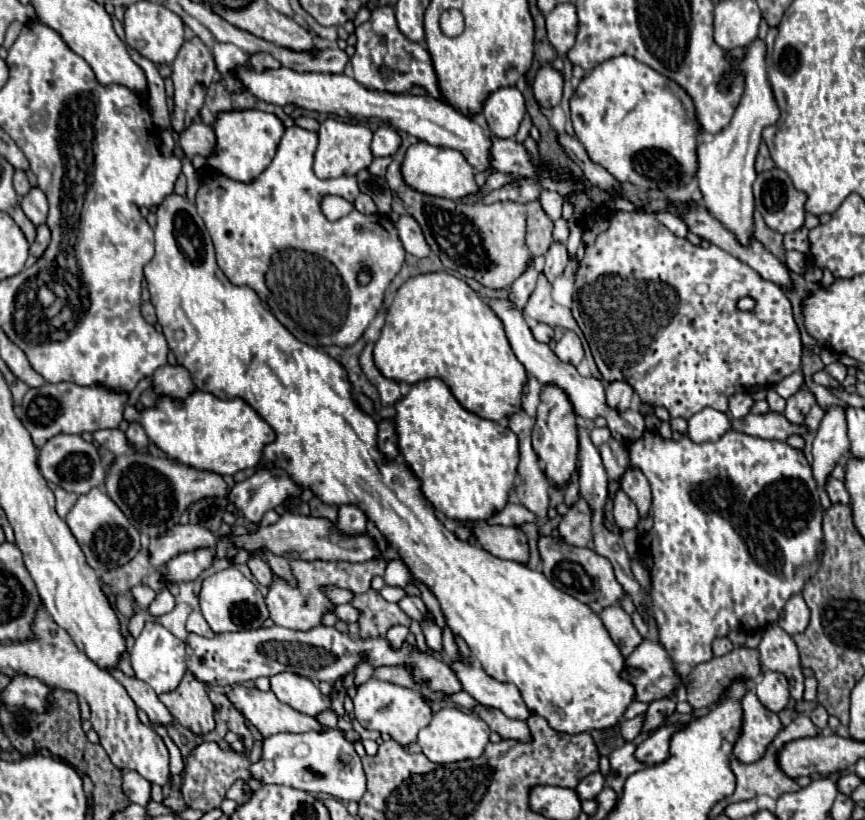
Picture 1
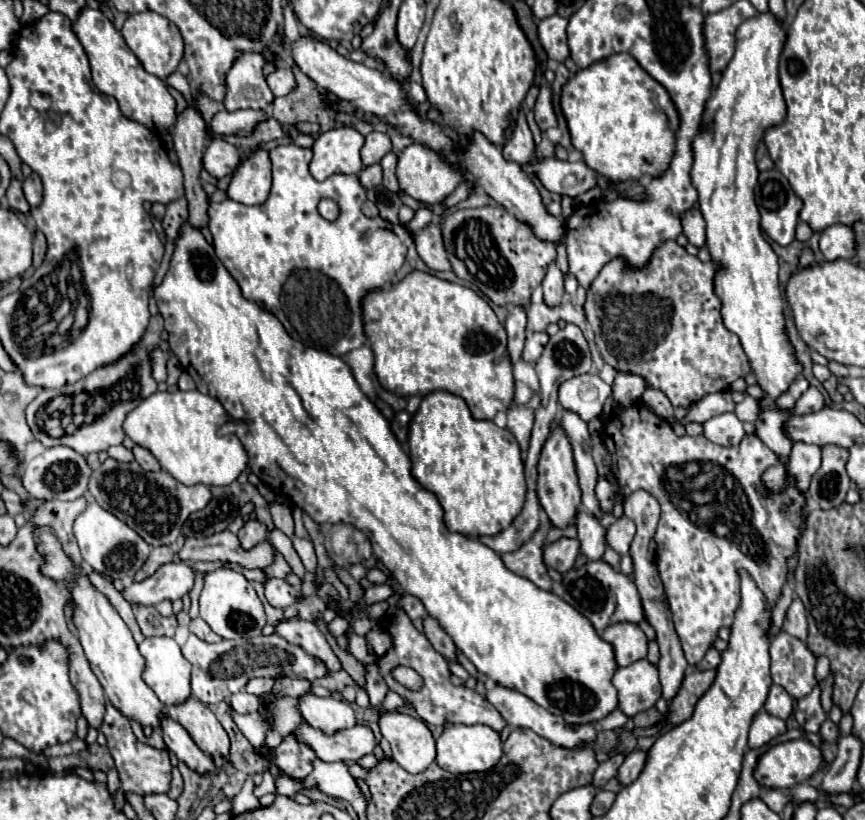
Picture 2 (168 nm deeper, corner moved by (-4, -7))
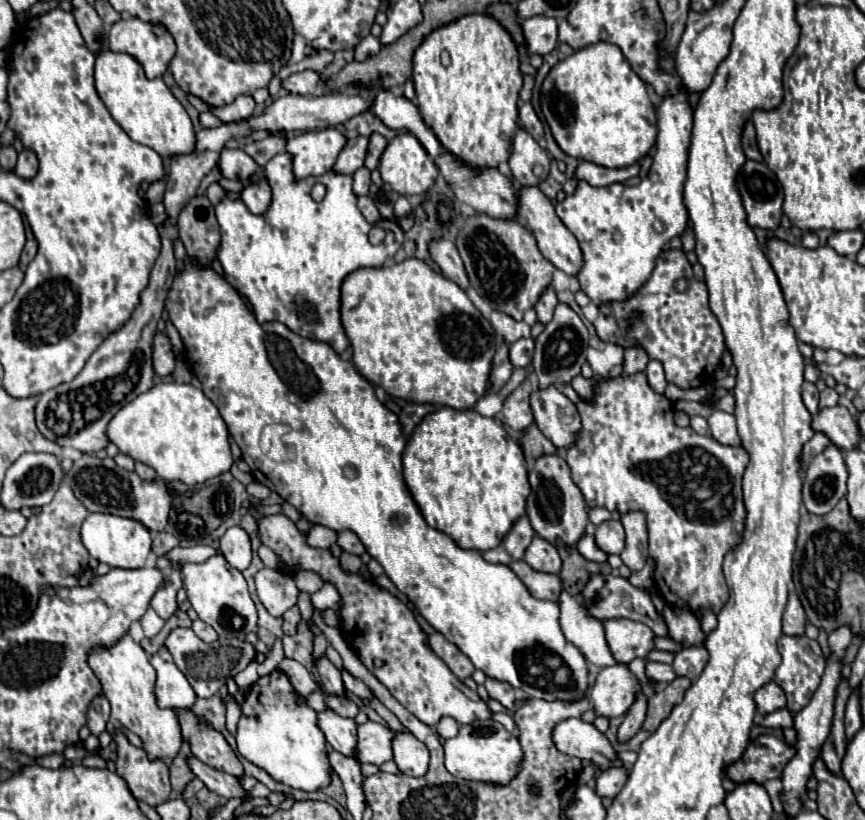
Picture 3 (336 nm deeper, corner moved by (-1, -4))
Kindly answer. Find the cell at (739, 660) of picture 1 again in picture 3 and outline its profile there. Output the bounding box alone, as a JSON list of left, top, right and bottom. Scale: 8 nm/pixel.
[643,678,691,732]

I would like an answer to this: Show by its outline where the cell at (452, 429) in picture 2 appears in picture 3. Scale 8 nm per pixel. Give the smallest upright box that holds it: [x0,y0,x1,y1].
[403,408,531,550]

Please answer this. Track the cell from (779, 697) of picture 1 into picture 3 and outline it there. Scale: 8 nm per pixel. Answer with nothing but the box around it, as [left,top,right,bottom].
[755,682,785,716]

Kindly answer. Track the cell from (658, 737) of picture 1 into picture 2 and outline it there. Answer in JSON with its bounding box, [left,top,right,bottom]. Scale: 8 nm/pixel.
[618,749,648,785]

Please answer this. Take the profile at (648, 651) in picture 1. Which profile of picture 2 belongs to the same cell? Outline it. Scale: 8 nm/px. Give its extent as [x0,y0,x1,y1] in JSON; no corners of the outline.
[612,659,662,717]

